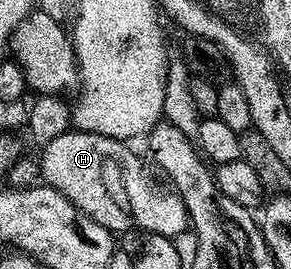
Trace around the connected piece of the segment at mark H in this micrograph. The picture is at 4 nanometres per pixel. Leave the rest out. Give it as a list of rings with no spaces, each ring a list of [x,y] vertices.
[[[70,128],[40,151],[40,177],[44,185],[67,196],[75,208],[103,224],[103,228],[114,232],[146,230],[176,239],[177,234],[191,226],[180,194],[164,190],[145,167],[144,160],[129,146],[132,145],[120,138]]]

